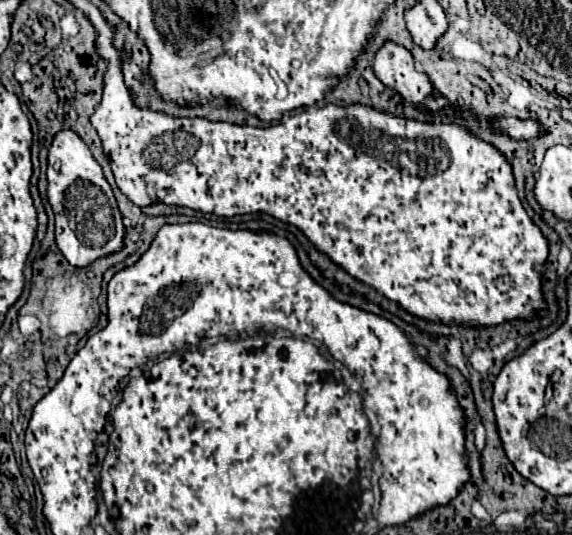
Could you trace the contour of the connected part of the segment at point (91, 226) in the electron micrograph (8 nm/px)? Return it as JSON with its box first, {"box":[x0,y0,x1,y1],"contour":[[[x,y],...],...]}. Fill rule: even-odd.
{"box":[48,130,124,266],"contour":[[[72,130],[54,134],[48,148],[48,202],[56,218],[56,244],[72,266],[88,266],[94,260],[108,256],[122,248],[124,224],[114,204],[114,194],[102,174],[100,164],[94,160],[88,144]],[[60,162],[60,170],[56,166]]]}

